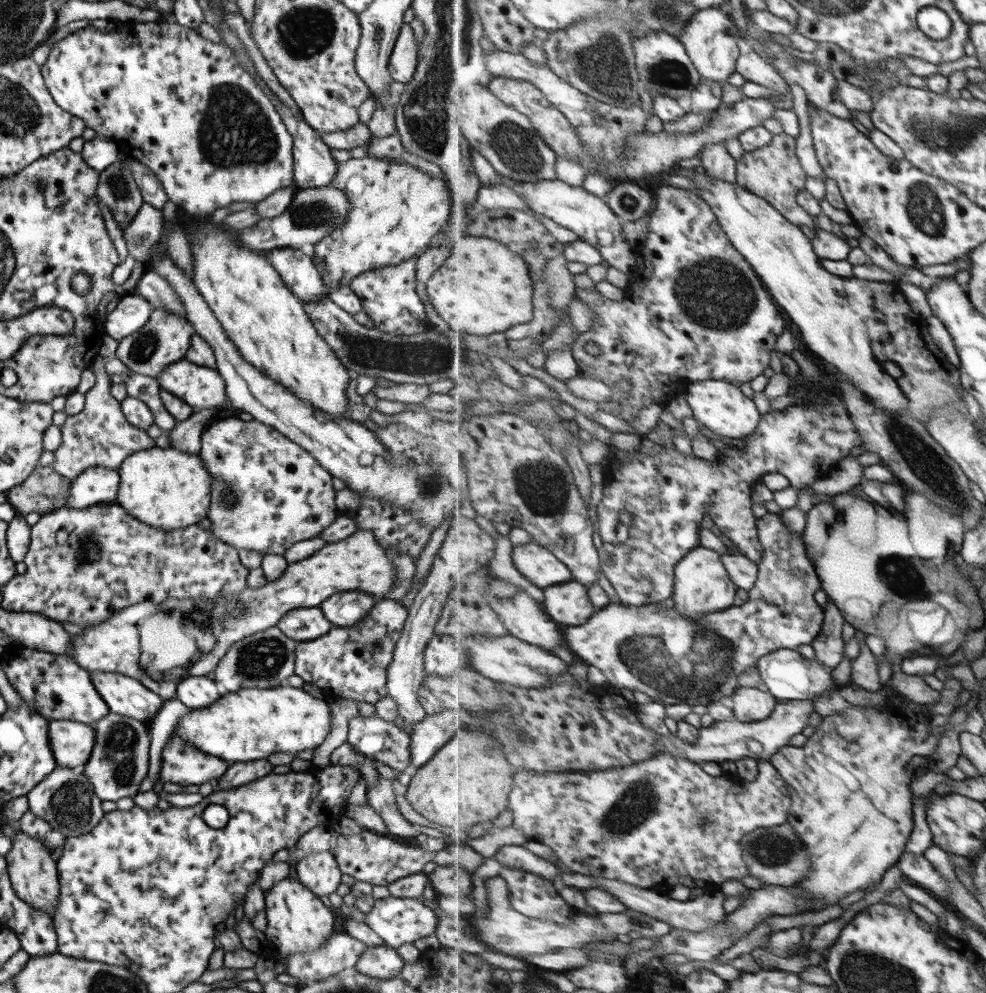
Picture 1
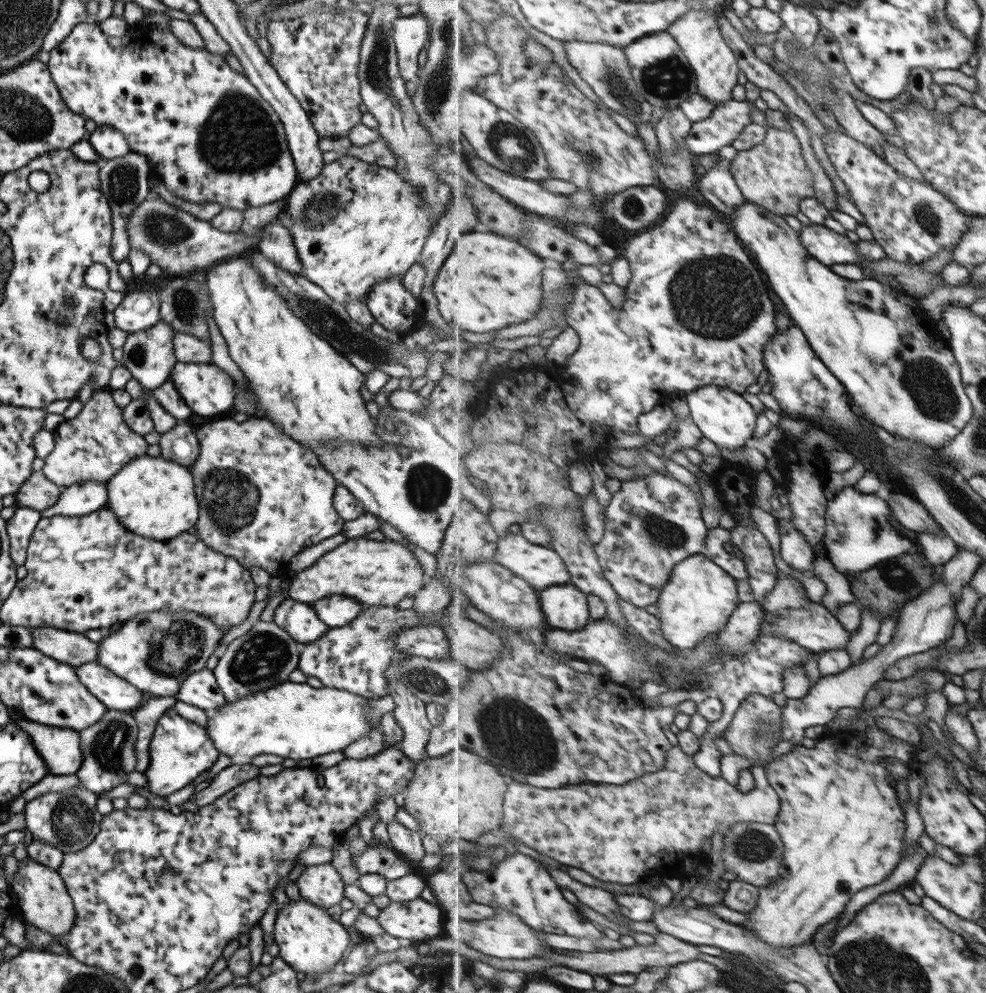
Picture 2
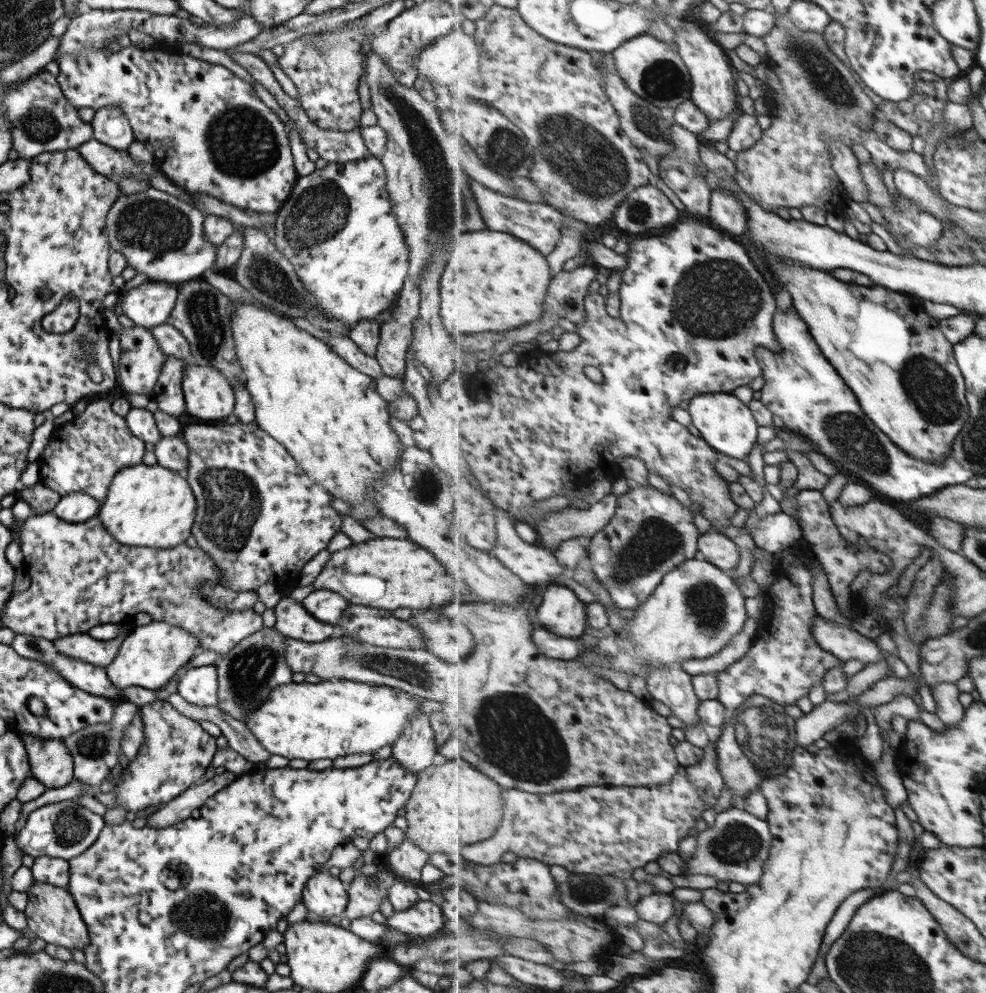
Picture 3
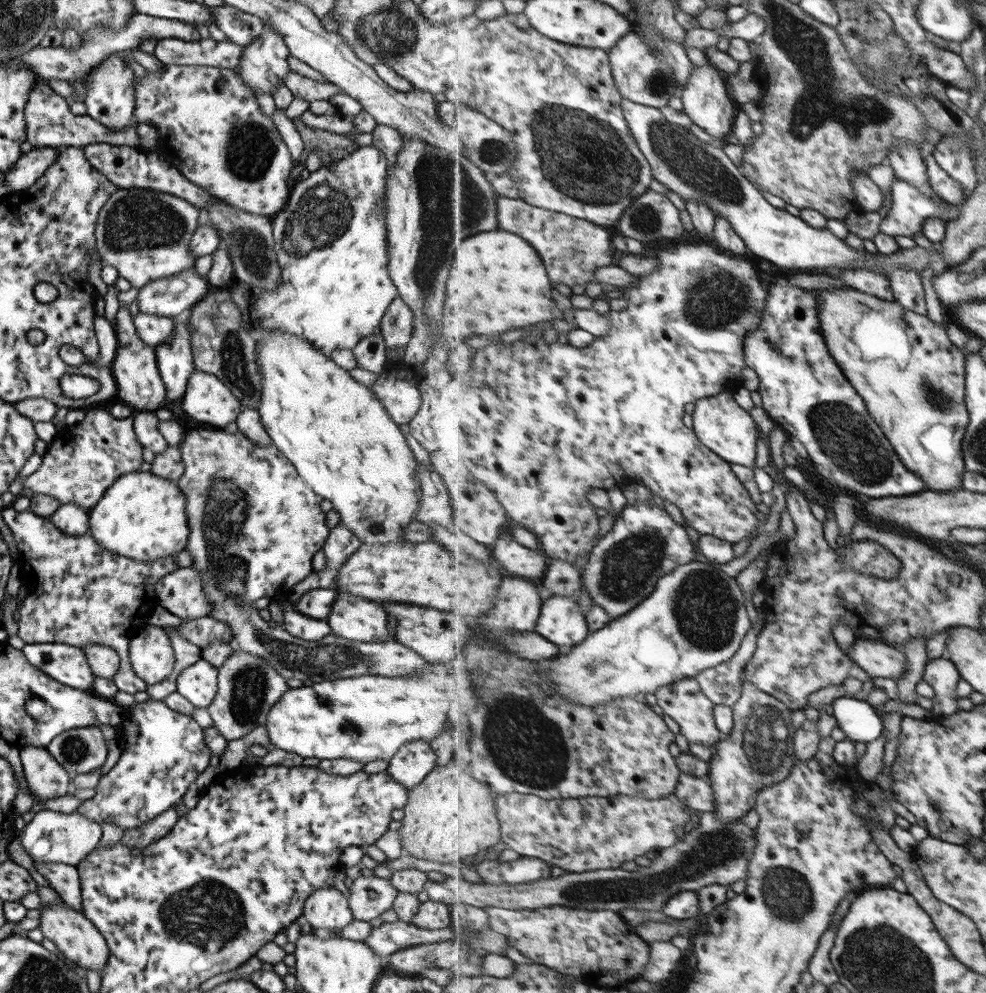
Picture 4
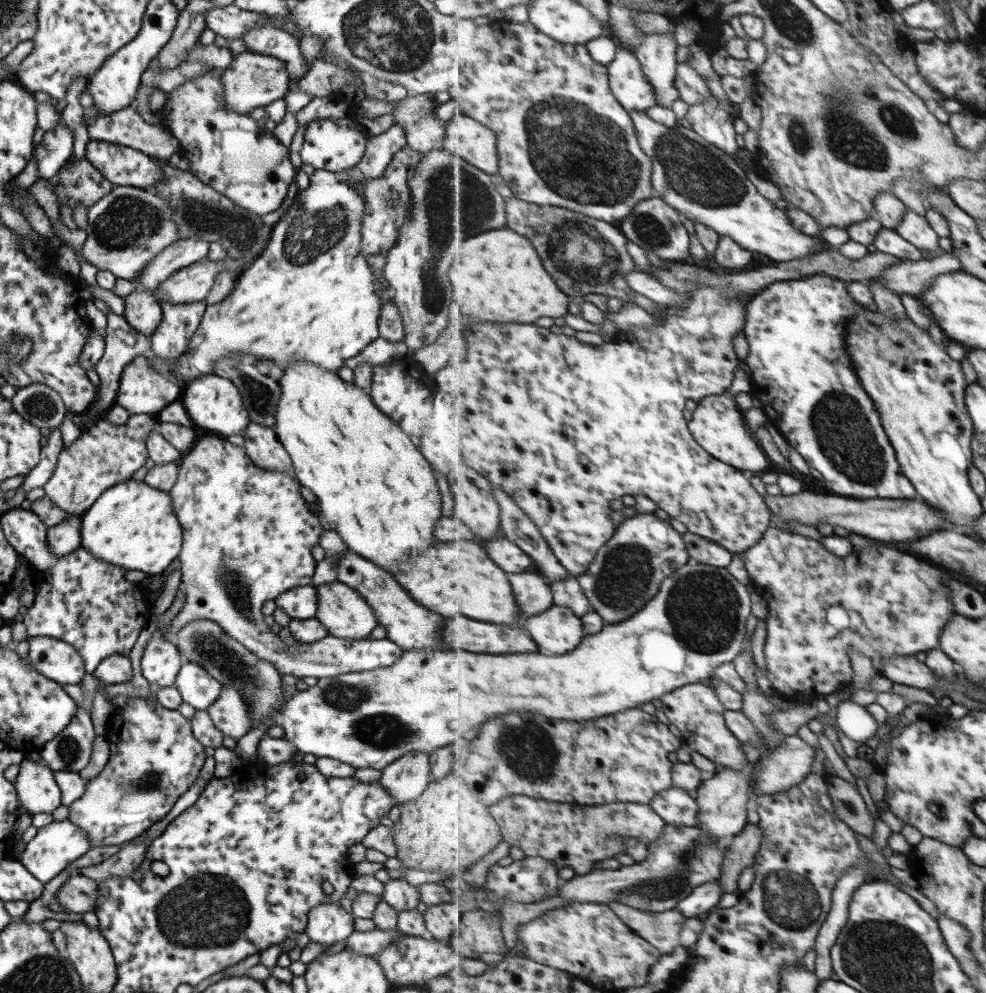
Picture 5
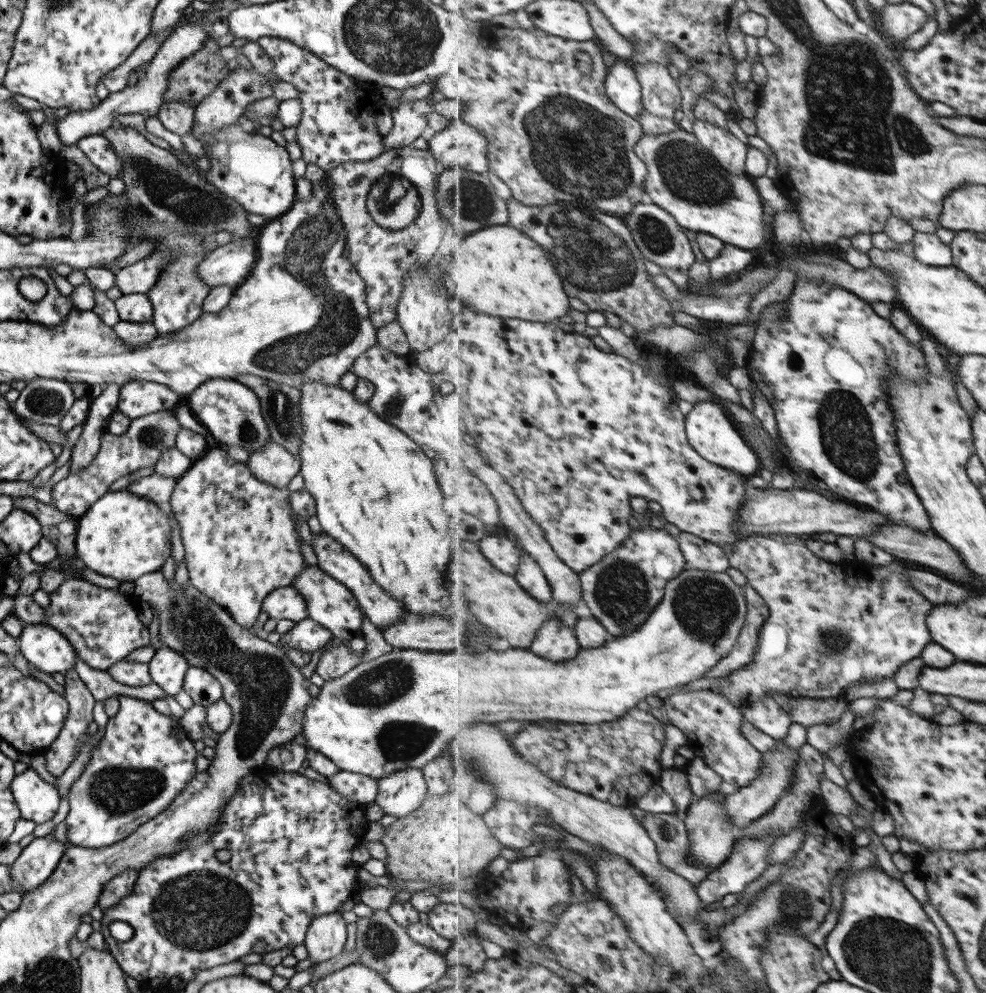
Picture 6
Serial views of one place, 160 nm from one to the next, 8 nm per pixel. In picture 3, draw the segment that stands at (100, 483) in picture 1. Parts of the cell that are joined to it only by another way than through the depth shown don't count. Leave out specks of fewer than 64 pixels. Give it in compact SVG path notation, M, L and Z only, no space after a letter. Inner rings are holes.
M73 492L61 496L51 512L65 522L85 522L95 516L99 502L82 492Z

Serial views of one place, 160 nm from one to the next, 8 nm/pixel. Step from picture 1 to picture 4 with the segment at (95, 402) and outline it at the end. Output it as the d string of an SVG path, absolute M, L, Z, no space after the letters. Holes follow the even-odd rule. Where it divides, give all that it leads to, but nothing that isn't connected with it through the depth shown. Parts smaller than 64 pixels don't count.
M95 405L85 409L82 421L56 429L56 435L41 457L39 468L22 480L22 487L12 500L23 497L24 490L31 490L33 494L51 496L60 504L90 509L115 480L139 470L141 466L142 446L132 425L132 417L115 419Z

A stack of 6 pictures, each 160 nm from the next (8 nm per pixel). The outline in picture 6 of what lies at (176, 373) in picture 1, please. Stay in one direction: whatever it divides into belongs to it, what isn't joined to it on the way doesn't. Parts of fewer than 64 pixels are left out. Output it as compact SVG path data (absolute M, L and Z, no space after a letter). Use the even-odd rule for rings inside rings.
M224 378L207 379L192 393L184 397L189 400L189 409L201 426L207 429L208 435L229 446L241 446L245 452L263 450L270 440L269 429L261 418L259 399L244 384Z

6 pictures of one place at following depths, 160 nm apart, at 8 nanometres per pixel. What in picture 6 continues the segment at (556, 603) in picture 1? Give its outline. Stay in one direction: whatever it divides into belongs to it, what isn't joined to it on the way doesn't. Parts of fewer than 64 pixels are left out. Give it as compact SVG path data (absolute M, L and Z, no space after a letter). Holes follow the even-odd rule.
M556 615L552 616L538 632L529 648L537 656L553 662L563 662L576 658L580 654L580 644L573 628L569 628Z

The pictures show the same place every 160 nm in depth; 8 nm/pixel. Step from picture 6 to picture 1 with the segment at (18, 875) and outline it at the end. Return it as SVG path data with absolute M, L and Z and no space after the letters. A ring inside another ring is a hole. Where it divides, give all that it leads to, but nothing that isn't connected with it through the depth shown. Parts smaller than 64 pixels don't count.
M83 765L71 769L56 766L25 796L28 811L49 824L53 831L63 834L64 838L77 837L91 832L105 814L100 807L102 801L97 799L91 784L83 775L84 768Z

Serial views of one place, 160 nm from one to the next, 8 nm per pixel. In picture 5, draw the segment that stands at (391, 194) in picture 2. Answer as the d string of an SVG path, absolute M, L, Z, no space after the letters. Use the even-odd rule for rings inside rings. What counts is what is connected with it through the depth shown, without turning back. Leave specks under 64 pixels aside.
M391 125L385 132L372 136L365 141L365 152L361 157L361 160L351 168L346 168L341 172L329 172L326 170L315 169L311 175L308 176L308 187L305 190L298 189L291 205L287 208L280 219L272 224L268 241L265 243L264 250L260 252L260 255L256 258L253 264L242 269L242 272L238 275L238 278L233 286L231 293L223 299L221 302L215 304L206 305L204 314L202 315L199 326L193 331L193 336L189 338L189 346L185 348L185 352L181 356L177 356L175 362L171 361L166 363L163 359L157 358L150 352L146 354L148 358L148 364L151 368L154 368L159 374L169 378L173 382L176 382L180 386L184 386L186 382L191 381L198 376L204 374L212 374L214 364L223 357L227 357L231 354L249 355L255 359L272 360L275 365L280 369L294 364L296 360L298 362L312 362L319 368L324 368L327 372L336 372L338 368L341 368L344 364L344 360L352 357L357 357L365 347L371 342L374 342L379 338L377 320L379 318L379 310L381 308L381 292L383 292L383 285L377 281L377 276L371 273L367 261L364 256L360 254L360 218L361 212L364 209L364 203L362 197L356 193L356 190L352 190L348 186L349 179L355 180L367 180L377 178L381 176L383 169L387 166L387 163L392 159L393 153L397 152L400 148L406 145L405 131L401 125Z

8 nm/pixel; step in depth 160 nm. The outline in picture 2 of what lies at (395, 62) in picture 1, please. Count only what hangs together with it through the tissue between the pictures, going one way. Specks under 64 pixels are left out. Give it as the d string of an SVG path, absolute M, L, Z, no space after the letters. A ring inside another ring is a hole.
M415 13L410 16L399 16L392 20L391 38L396 50L396 63L398 73L403 81L415 81L420 68L420 59L428 44L428 22L423 13Z

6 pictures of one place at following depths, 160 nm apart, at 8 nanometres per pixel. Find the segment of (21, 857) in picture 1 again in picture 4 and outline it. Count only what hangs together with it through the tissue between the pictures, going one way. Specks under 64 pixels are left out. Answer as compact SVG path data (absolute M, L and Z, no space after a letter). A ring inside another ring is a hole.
M41 902L39 910L38 926L42 935L55 944L64 958L69 959L82 969L93 970L97 973L102 971L110 955L109 949L101 933L91 924L88 918L85 918L81 912L71 910L63 902L52 906L43 905L43 902Z

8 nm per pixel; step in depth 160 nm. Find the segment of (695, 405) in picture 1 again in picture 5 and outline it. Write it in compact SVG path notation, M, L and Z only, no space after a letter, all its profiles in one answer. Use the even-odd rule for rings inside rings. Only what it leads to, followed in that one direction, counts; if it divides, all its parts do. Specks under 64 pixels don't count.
M738 366L732 386L728 388L728 391L720 395L706 396L698 401L697 408L692 414L693 418L688 424L695 440L709 454L725 461L725 464L731 464L742 471L753 470L753 474L757 474L757 470L765 470L769 466L769 458L766 452L761 450L762 446L755 442L751 432L747 430L745 418L739 412L737 402L735 402L735 396L738 396L740 392L752 391L753 382L750 376L745 374L741 366Z

